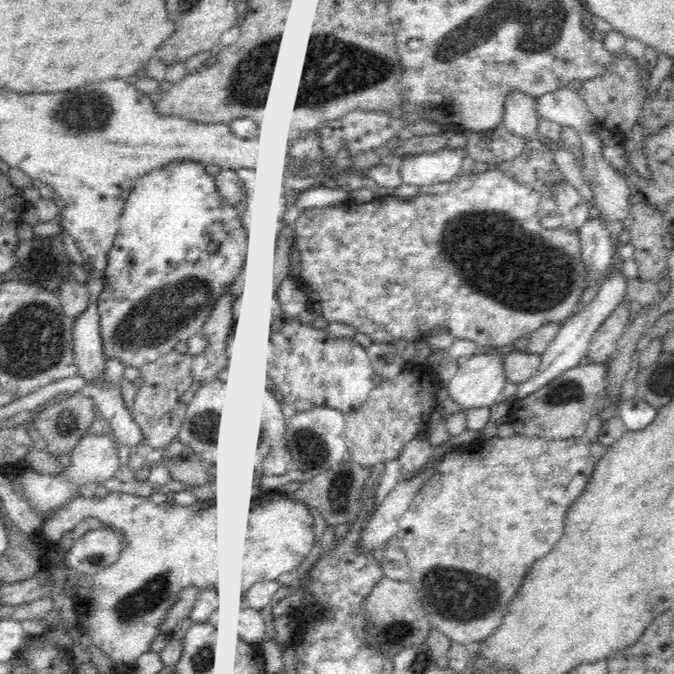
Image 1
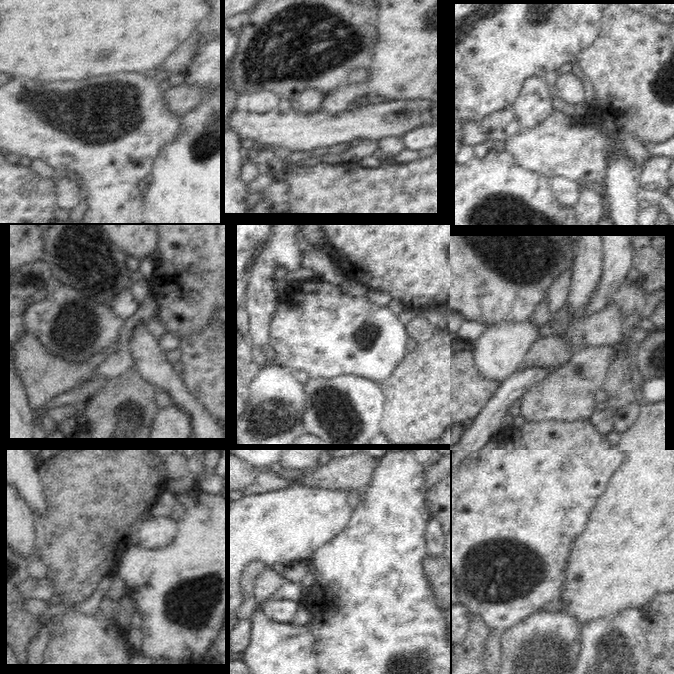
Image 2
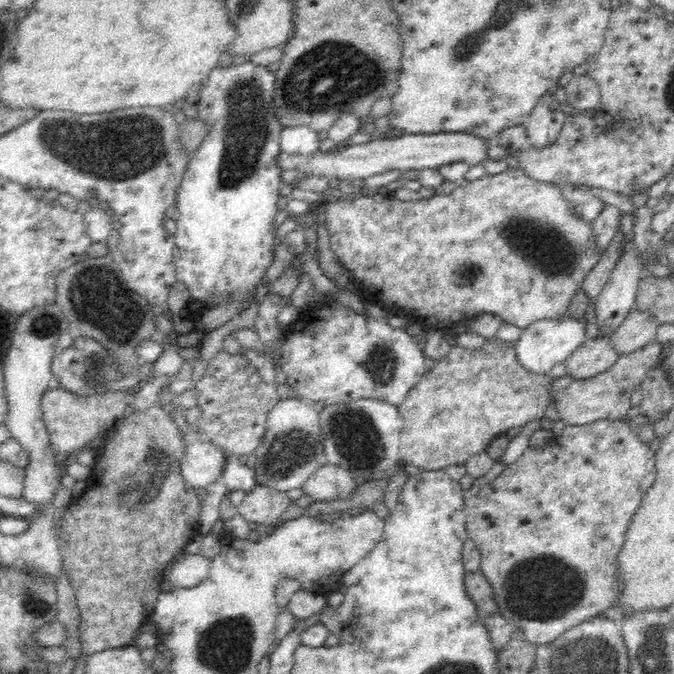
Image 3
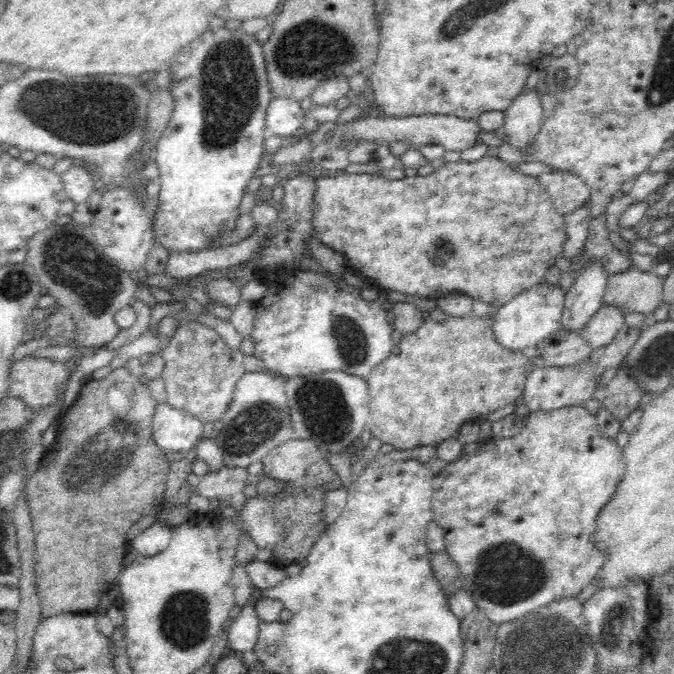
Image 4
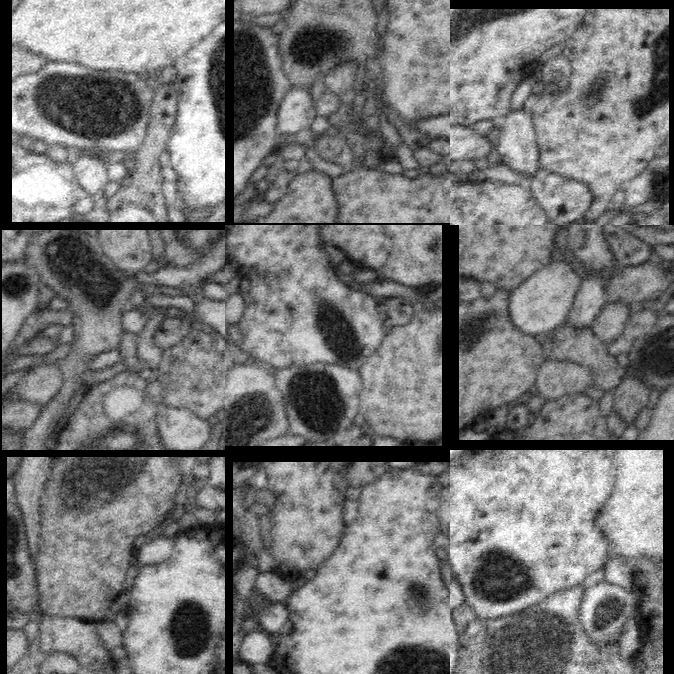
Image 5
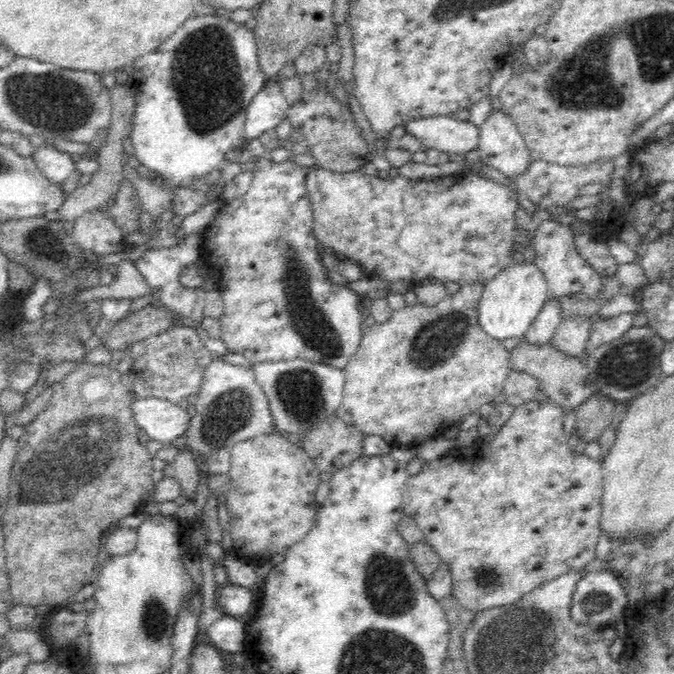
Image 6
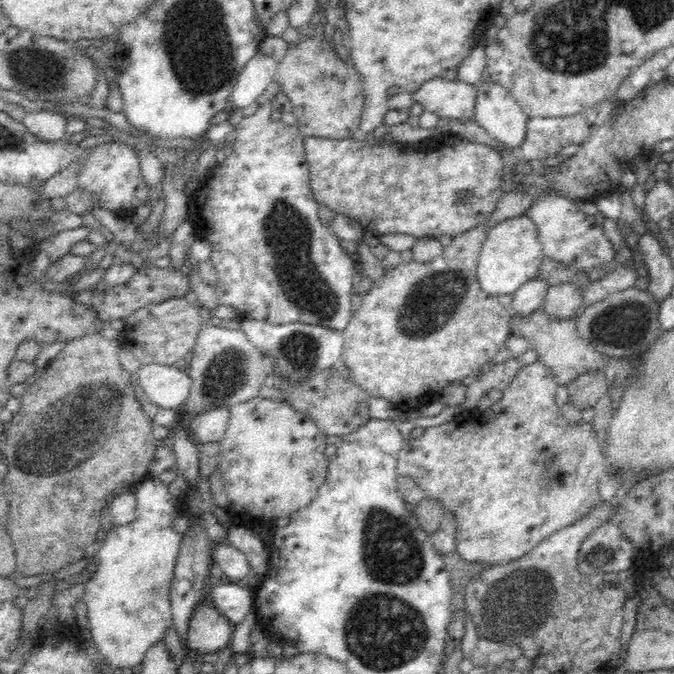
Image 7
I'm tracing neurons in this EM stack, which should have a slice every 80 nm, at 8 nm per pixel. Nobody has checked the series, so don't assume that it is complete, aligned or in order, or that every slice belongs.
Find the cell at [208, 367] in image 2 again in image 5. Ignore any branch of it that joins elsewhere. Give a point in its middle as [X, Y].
[199, 374]

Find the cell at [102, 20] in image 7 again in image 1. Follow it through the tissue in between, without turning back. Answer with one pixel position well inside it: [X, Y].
[47, 26]

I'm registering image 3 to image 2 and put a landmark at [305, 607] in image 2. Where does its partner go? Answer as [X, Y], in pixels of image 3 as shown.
[342, 631]

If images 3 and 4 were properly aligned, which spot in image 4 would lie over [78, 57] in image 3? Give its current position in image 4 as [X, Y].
[62, 22]

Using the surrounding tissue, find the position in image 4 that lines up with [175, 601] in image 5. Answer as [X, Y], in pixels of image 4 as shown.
[169, 593]

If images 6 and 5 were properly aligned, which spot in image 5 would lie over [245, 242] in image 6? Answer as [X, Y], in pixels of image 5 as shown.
[263, 241]

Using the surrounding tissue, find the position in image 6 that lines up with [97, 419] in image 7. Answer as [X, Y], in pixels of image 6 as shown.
[99, 450]

